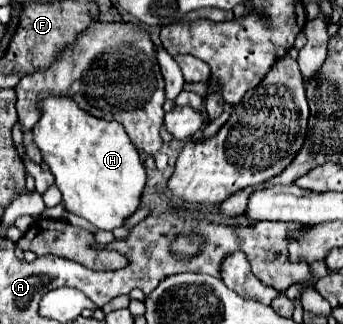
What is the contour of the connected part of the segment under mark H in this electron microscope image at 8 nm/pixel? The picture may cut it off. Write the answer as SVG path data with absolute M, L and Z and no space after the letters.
M45 99L43 115L33 127L33 141L41 149L69 213L87 219L101 231L113 231L137 211L147 173L119 123L95 119L69 99Z

